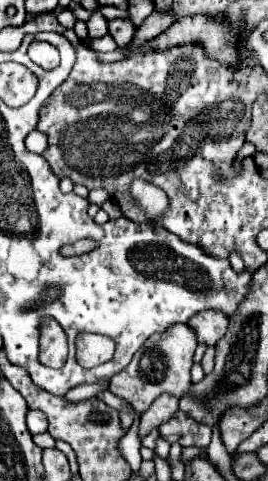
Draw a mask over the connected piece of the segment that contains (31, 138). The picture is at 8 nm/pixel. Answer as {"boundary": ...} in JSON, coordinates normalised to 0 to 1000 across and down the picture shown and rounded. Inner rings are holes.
{"boundary":[[[119,270],[104,283],[97,283],[97,308],[127,320],[157,320],[179,304],[179,291],[172,291],[172,279],[142,274],[142,270]]]}

